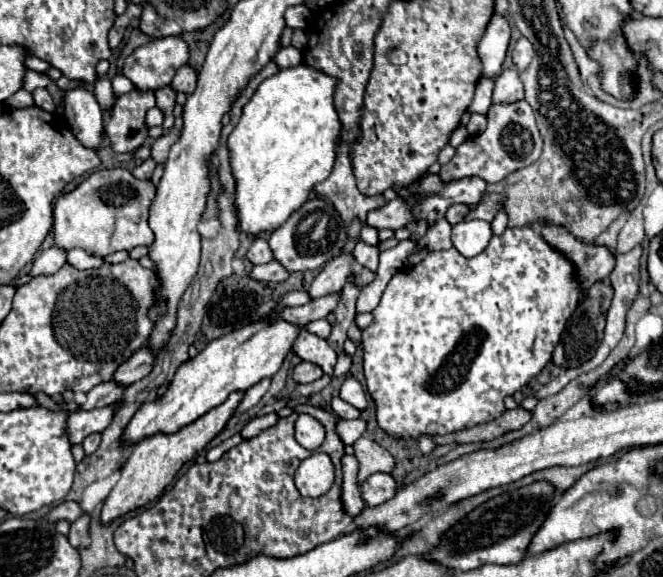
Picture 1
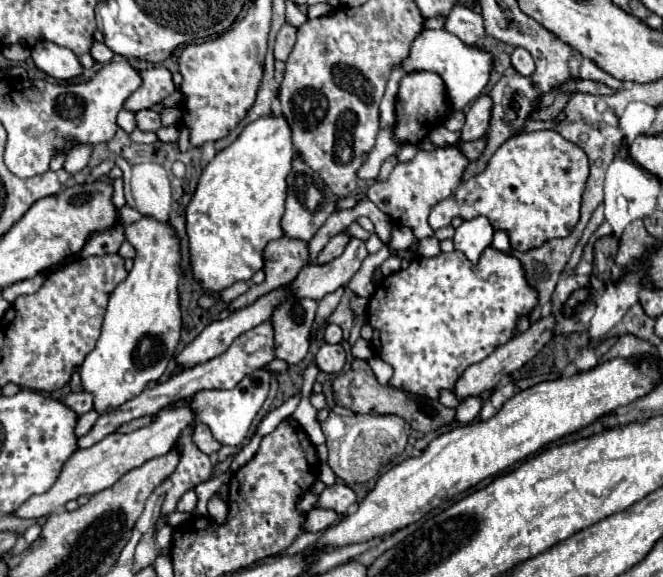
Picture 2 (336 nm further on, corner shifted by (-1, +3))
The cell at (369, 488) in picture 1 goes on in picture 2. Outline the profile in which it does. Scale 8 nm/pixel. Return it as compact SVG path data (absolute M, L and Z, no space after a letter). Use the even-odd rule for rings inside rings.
M336 483L332 487L326 487L320 495L318 495L318 507L326 507L326 509L334 509L340 517L346 515L346 509L350 503L356 501L356 493L344 485L344 483Z

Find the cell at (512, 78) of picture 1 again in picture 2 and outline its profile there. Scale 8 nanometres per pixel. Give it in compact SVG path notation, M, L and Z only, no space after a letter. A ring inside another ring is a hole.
M480 95L476 99L476 103L470 107L470 111L466 113L466 125L462 127L462 141L464 139L478 139L480 135L484 135L490 127L490 119L492 119L492 97L490 95Z

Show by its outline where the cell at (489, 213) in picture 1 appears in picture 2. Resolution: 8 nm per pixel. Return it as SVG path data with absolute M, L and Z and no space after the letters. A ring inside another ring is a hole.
M550 129L524 133L506 141L494 153L488 167L464 181L452 199L438 203L430 215L430 227L446 227L456 215L462 219L484 215L494 229L508 231L514 249L528 251L548 239L566 237L574 229L580 219L580 197L586 177L588 157L578 145Z

